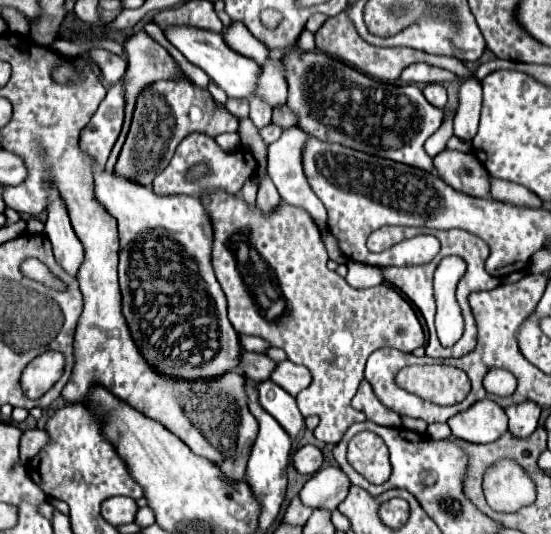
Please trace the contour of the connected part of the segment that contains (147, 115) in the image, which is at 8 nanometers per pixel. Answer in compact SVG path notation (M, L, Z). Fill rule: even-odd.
M189 80L155 82L147 86L139 94L131 130L115 164L115 174L149 186L153 178L169 164L177 144L191 132L203 132L211 138L223 132L237 132L237 118L219 108L207 90L197 88Z

